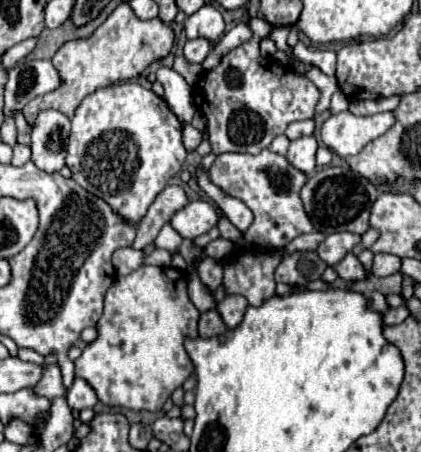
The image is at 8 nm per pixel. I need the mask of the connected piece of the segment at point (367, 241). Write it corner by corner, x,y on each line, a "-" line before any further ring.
371,227
371,229
369,229
365,235
363,235
363,241
361,241
361,243
359,243
359,245
353,249
353,253
357,255
357,253
361,253
363,249
371,249
371,245
377,241
377,237
379,237
379,231

